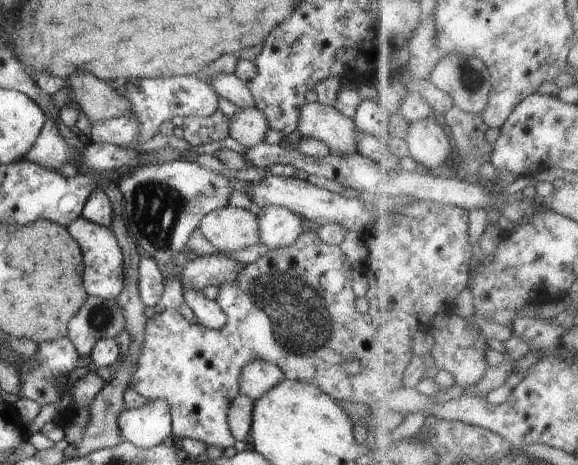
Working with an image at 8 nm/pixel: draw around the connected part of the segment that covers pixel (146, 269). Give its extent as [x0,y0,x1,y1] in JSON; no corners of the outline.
[138,257,164,307]

